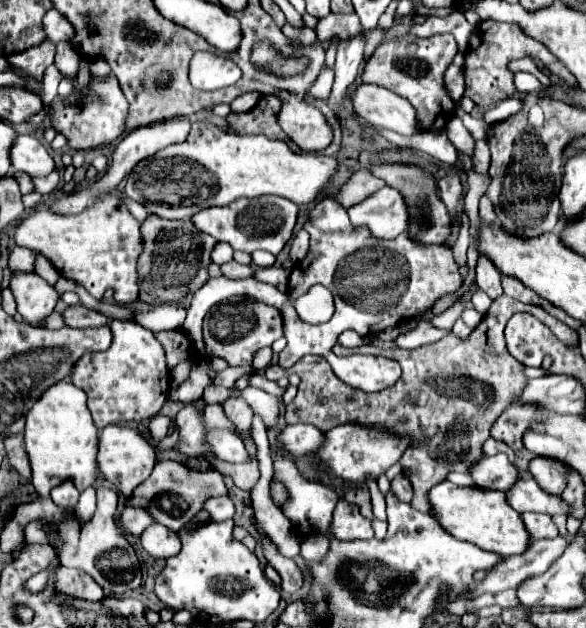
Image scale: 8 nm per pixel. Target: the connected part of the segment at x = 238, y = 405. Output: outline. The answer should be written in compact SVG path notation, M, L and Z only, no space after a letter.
M228 396L228 398L222 402L222 408L224 408L228 420L230 420L230 422L236 426L236 430L240 432L240 436L242 436L242 440L244 440L244 446L246 446L246 450L248 450L248 456L254 458L258 450L256 450L256 444L254 444L254 440L252 440L252 436L250 436L250 422L252 422L252 416L254 416L250 404L246 404L242 396Z

